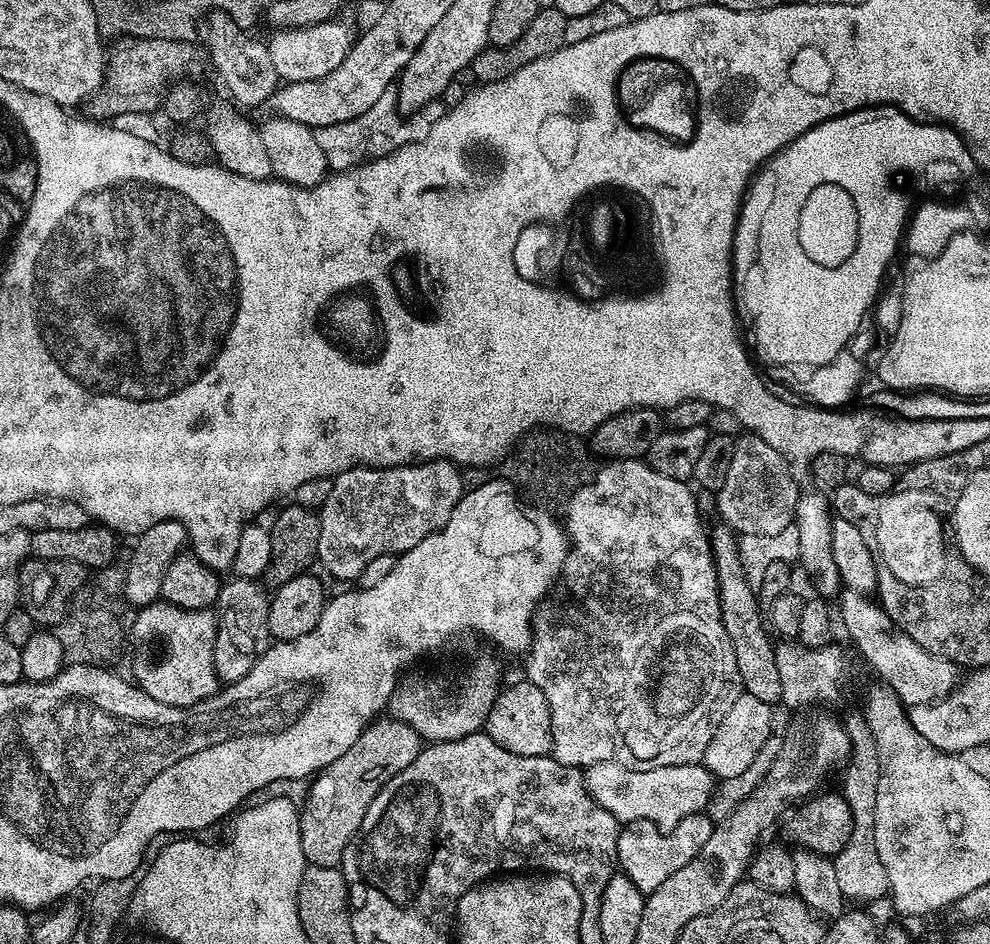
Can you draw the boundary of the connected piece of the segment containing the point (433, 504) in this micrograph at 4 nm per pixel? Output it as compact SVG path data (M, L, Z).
M422 460L393 468L365 468L357 466L340 472L332 480L330 495L318 509L318 560L336 580L359 581L362 570L383 556L399 557L409 552L422 538L440 531L454 514L454 506L466 495L465 473L451 460Z

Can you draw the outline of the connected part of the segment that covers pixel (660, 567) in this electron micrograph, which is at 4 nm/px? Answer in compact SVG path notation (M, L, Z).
M643 459L638 460L608 460L605 468L595 473L586 486L582 486L573 496L566 501L568 508L568 520L566 519L566 540L570 547L567 549L564 559L564 570L562 573L562 584L568 591L568 601L565 604L556 604L553 608L545 607L537 611L532 617L532 647L527 649L526 661L528 660L528 672L526 678L546 697L546 706L550 706L550 718L552 719L552 750L551 755L558 762L562 762L571 768L581 768L586 770L592 764L598 762L618 762L618 766L626 766L634 770L654 770L658 766L682 766L683 764L699 764L703 761L706 746L710 746L710 738L714 738L714 730L718 730L718 722L726 718L726 710L738 702L742 695L742 685L738 672L738 658L734 656L734 646L730 642L730 634L726 634L726 626L722 624L722 614L720 613L720 590L718 578L716 577L716 566L712 561L712 542L709 529L704 529L704 524L700 521L700 508L696 505L696 496L687 487L685 481L666 478L666 474L658 474Z

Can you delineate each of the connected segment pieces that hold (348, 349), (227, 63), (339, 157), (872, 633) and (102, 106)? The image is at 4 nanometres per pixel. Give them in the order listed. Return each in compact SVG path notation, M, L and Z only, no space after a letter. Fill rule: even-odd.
M348 284L348 290L336 288L336 292L326 298L318 335L332 352L340 352L344 360L352 360L356 368L372 368L372 364L380 364L384 352L388 352L388 320L384 320L376 284ZM343 336L352 340L343 340Z
M229 13L217 14L212 24L204 30L206 46L215 70L218 72L229 94L242 106L261 107L269 97L275 95L280 85L274 62L271 61L267 43L241 32L238 23Z
M431 100L407 118L400 118L404 120L396 120L397 113L392 113L386 105L384 102L375 104L366 114L350 122L315 129L318 146L322 146L322 154L326 154L326 162L333 173L358 168L370 160L390 155L395 148L401 148L404 144L415 144L424 140L426 134L430 134L434 122L438 122L438 118L442 118L446 111L443 100Z
M844 590L839 593L840 612L838 608L838 620L844 623L844 628L848 631L850 639L856 643L858 651L864 655L864 660L881 676L879 678L889 688L892 688L905 706L913 704L935 704L938 700L943 700L957 688L962 679L961 665L955 664L952 660L942 658L938 654L928 652L914 638L910 638L907 632L893 622L884 609L880 607L875 599L869 598L863 592Z
M121 36L111 45L106 56L104 80L100 89L88 97L82 105L82 112L87 119L97 122L116 122L119 116L144 116L147 112L161 111L164 96L173 84L192 78L200 68L200 52L197 45L190 41L147 40L132 36Z

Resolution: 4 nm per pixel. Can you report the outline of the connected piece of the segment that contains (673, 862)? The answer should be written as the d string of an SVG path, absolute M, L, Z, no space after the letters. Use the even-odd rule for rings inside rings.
M704 812L682 818L678 826L667 831L661 830L656 824L641 823L639 820L627 821L621 827L618 838L616 863L619 871L628 876L640 892L647 894L658 890L658 886L662 886L662 882L666 882L670 874L682 870L682 866L686 866L686 862L690 862L690 858L694 858L694 854L698 854L702 846L706 846L713 827L713 820Z

